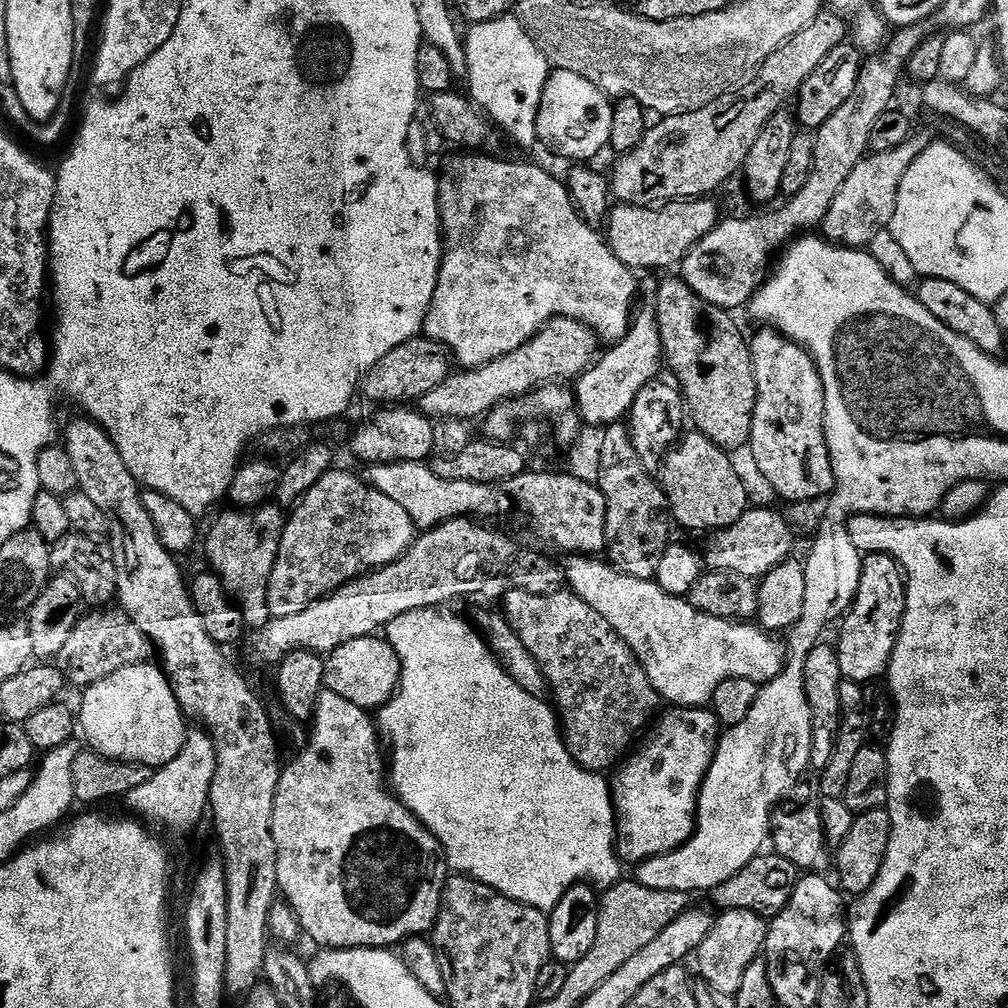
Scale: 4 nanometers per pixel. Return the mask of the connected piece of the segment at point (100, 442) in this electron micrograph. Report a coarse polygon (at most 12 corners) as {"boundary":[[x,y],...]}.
{"boundary":[[88,418],[62,446],[79,491],[121,527],[148,528],[138,479]]}

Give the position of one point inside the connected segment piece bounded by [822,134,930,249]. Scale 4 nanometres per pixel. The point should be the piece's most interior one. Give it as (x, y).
(866, 199)

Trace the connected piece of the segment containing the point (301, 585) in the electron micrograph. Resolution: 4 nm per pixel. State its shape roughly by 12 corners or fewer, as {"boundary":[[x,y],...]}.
{"boundary":[[330,470],[291,509],[268,615],[306,610],[418,535]]}

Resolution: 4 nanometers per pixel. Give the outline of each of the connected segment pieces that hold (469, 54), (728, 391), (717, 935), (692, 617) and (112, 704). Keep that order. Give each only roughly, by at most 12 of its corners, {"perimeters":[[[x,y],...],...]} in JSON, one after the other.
{"perimeters":[[[515,15],[473,23],[472,104],[535,137],[548,59]],[[681,277],[654,319],[695,431],[749,443],[751,349]],[[737,908],[713,919],[699,979],[735,997],[769,925]],[[592,554],[567,587],[630,646],[657,697],[703,708],[759,686],[785,645]],[[141,662],[81,693],[93,751],[155,770],[186,718],[162,670]]]}

